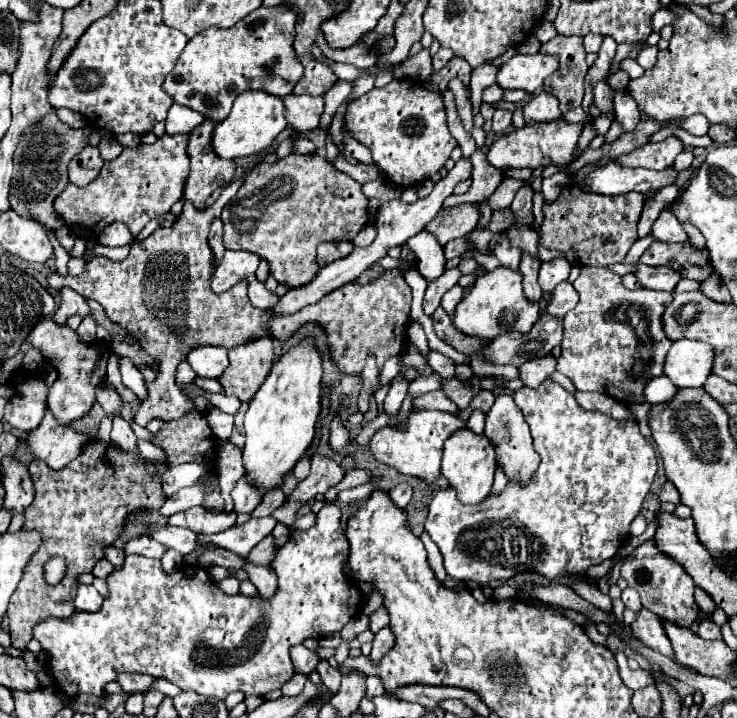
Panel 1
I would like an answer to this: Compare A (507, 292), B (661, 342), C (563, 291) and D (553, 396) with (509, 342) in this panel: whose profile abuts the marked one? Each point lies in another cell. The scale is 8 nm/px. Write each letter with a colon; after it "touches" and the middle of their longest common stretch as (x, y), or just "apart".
A: touches (516, 331)
B: touches (562, 331)
C: touches (554, 315)
D: apart

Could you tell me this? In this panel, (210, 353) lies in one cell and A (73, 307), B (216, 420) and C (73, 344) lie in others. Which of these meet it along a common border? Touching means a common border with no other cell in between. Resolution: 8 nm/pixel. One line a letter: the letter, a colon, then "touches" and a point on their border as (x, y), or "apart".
A: apart
B: apart
C: apart

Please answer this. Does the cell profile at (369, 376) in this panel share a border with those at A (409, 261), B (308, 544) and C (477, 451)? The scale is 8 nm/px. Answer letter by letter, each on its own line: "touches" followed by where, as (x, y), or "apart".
A: touches (365, 363)
B: apart
C: apart

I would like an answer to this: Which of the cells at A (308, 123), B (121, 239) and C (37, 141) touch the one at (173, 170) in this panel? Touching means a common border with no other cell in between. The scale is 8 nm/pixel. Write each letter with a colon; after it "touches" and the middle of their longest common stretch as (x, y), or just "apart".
A: apart
B: touches (115, 222)
C: touches (56, 209)

